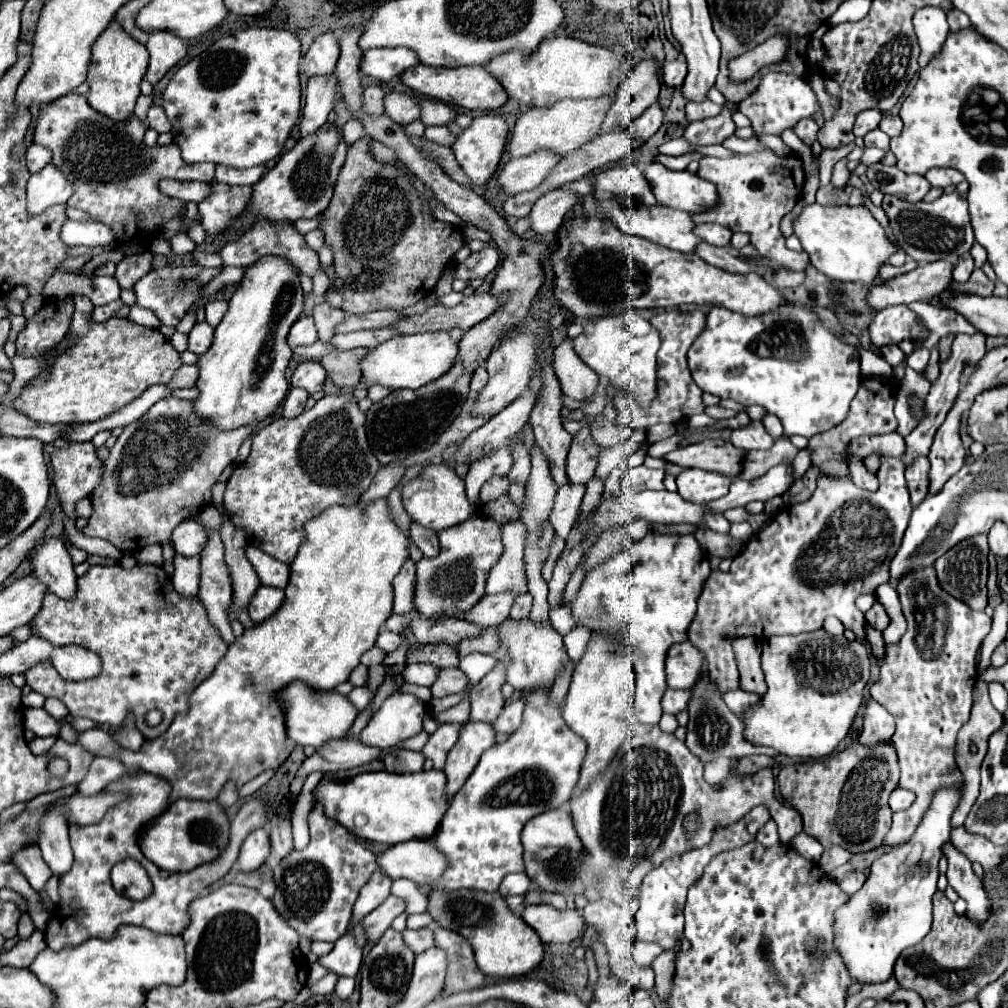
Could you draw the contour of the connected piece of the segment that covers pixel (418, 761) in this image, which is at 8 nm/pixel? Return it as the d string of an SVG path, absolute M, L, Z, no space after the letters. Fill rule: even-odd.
M398 749L398 751L386 753L382 759L386 763L388 773L418 773L424 769L424 755L418 751Z

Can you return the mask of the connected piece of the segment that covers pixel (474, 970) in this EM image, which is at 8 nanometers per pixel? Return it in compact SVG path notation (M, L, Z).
M436 927L434 939L436 939L436 947L448 953L448 973L446 973L446 985L442 995L470 991L492 981L476 967L474 951L462 935L444 927Z

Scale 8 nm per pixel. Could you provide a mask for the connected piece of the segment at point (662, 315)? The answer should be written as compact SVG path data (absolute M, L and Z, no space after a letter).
M664 309L652 315L650 319L652 327L660 333L660 349L658 349L658 369L656 369L656 401L652 405L642 407L638 403L632 403L628 395L622 391L616 391L614 395L614 407L618 409L618 427L628 427L634 431L646 431L648 427L656 423L682 423L686 417L704 413L702 403L702 389L692 381L690 369L686 363L686 353L696 341L696 337L706 329L706 313L702 309Z

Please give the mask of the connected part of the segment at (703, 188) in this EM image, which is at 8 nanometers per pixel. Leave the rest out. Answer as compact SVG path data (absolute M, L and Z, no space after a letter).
M648 163L644 179L650 183L652 193L660 205L696 213L716 205L716 187L690 171L672 171L662 163Z

